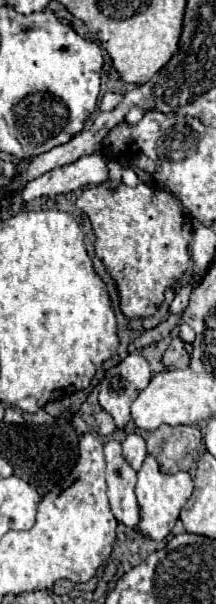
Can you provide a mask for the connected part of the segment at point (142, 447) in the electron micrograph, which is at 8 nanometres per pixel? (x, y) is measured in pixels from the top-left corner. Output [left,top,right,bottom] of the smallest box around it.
[122,432,148,470]

